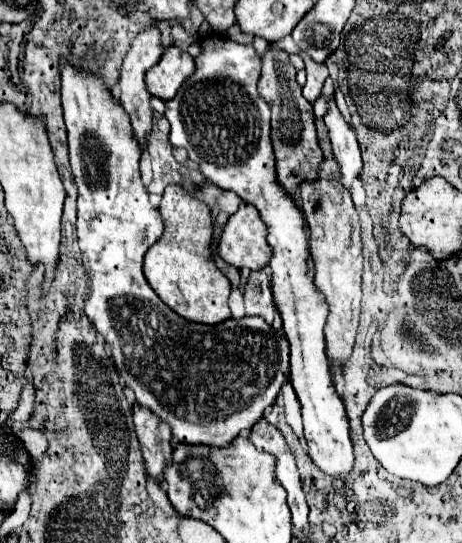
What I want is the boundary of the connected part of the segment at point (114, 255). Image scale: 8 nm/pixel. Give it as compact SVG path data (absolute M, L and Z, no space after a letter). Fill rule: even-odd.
M65 57L61 65L61 103L65 113L69 157L79 189L77 199L77 239L87 269L85 313L93 321L99 335L113 345L113 363L125 385L135 391L135 401L149 407L159 419L171 425L179 443L201 443L209 447L225 447L243 429L249 429L265 407L273 405L281 385L289 375L289 343L261 317L227 319L221 325L191 323L171 311L149 287L143 275L143 255L161 237L161 213L151 207L149 193L141 181L139 157L141 147L133 135L129 115L119 99L111 95L107 85L95 73L73 67Z

